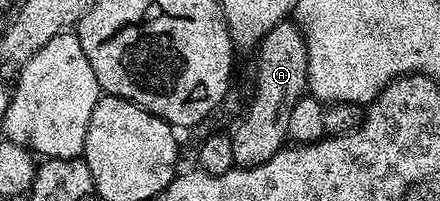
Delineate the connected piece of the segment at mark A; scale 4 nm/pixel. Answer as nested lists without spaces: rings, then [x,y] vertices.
[[[286,18],[273,27],[263,37],[256,52],[255,94],[243,120],[231,134],[232,158],[236,167],[261,165],[284,147],[288,139],[287,125],[291,109],[308,89],[305,35],[292,19]]]

